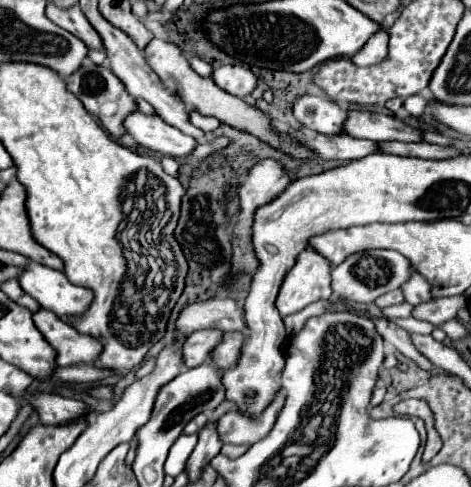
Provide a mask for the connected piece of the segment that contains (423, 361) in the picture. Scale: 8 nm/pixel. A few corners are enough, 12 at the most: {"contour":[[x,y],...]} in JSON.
{"contour":[[369,318],[383,336],[386,353],[415,360],[431,374],[441,372],[411,344],[410,333],[385,318]]}

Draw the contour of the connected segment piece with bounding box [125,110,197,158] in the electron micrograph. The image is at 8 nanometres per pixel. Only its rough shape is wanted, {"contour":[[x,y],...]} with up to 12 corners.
{"contour":[[137,110],[125,120],[129,136],[153,152],[189,158],[197,146],[157,114]]}

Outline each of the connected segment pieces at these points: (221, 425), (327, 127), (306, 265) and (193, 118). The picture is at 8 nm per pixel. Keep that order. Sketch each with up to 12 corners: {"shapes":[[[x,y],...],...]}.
{"shapes":[[[279,392],[259,418],[237,410],[217,420],[223,444],[255,444],[283,404]],[[305,94],[293,114],[325,136],[345,134],[347,110]],[[307,246],[275,306],[289,316],[329,300],[331,264]],[[189,112],[189,122],[205,134],[217,130],[217,118]]]}

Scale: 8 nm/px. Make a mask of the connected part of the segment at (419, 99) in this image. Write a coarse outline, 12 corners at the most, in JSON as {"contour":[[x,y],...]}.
{"contour":[[419,94],[405,98],[403,108],[411,116],[421,116],[427,98]]}

